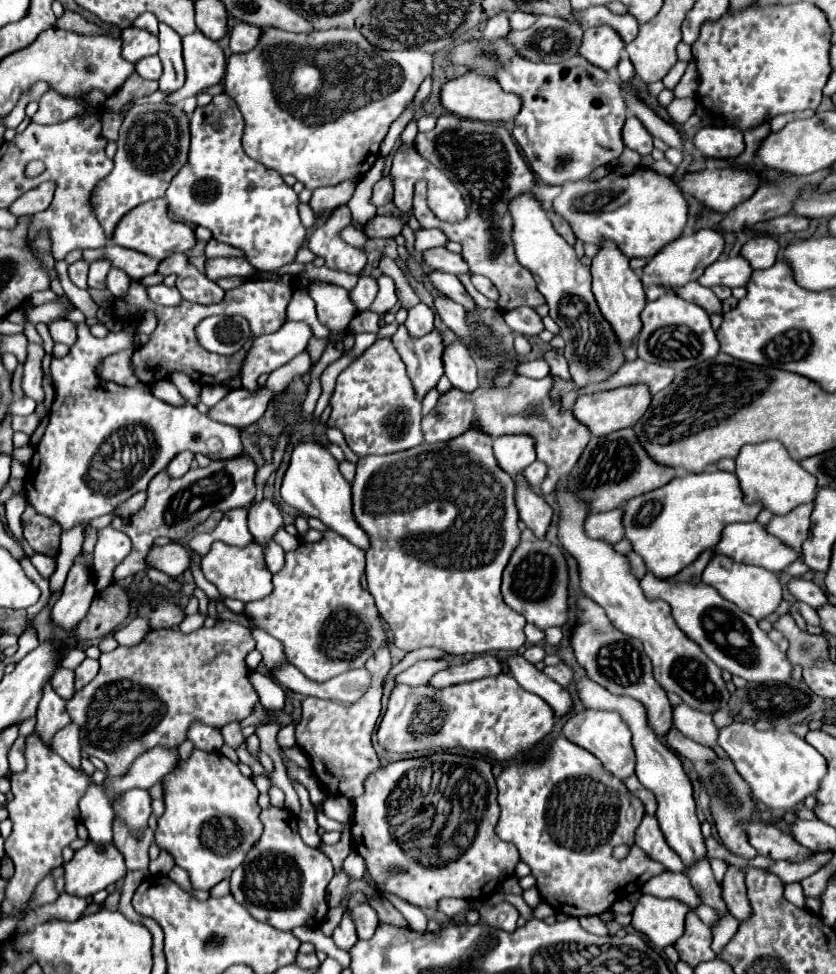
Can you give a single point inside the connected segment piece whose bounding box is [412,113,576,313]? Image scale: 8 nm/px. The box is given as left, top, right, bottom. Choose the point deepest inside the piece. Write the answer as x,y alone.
481,158

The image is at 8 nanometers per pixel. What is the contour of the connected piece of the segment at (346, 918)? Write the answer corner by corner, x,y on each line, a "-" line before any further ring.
350,909
344,911
342,921
340,921
340,925
334,929
332,939
334,939
334,943
336,943
340,949
344,949
344,951
348,951
348,947
352,947
352,943
358,941
358,937
356,937
356,927
354,927
354,921
352,921
352,917
350,917

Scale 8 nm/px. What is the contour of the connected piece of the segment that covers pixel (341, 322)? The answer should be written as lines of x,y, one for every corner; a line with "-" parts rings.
310,283
308,285
310,297
316,303
318,321
330,329
330,333
346,331
352,317
358,313
356,305
350,299
350,293
332,283

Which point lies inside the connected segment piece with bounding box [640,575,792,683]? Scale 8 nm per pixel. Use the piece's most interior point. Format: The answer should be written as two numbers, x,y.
731,638

